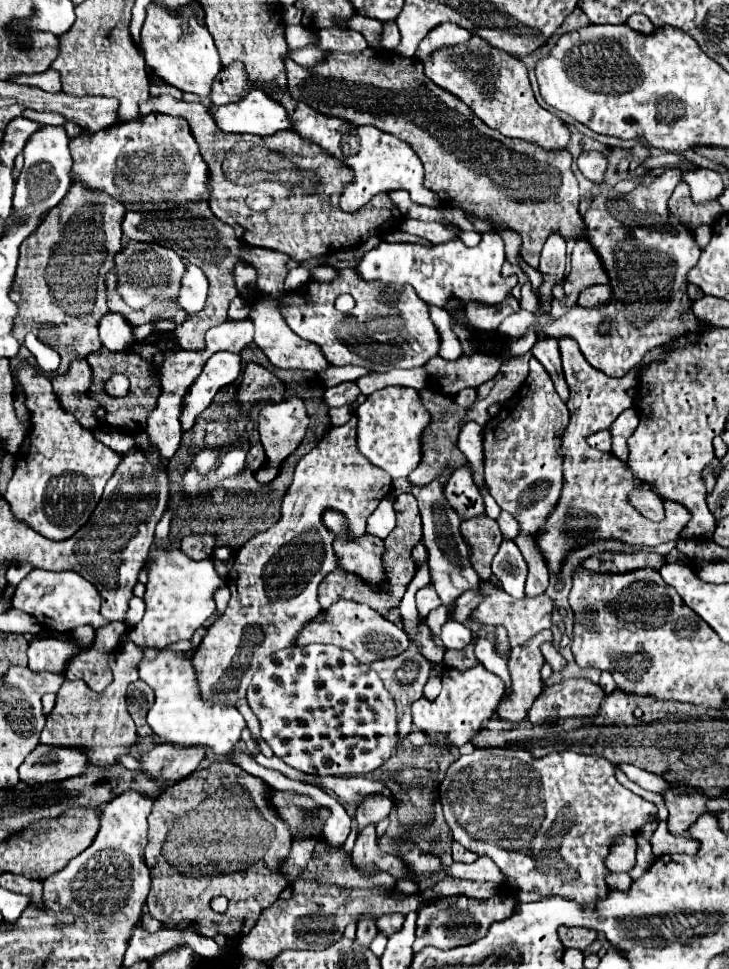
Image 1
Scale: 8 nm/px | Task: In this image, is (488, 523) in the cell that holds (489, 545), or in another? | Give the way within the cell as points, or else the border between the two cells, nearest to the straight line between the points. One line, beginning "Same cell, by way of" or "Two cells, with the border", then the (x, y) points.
Same cell, by way of (483, 535)

